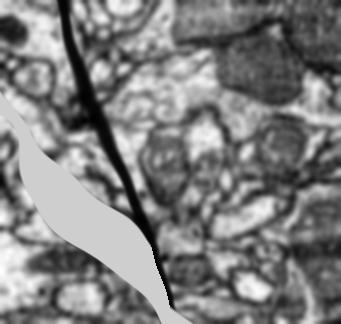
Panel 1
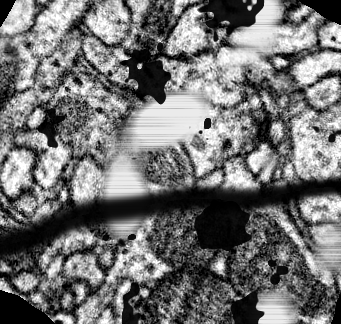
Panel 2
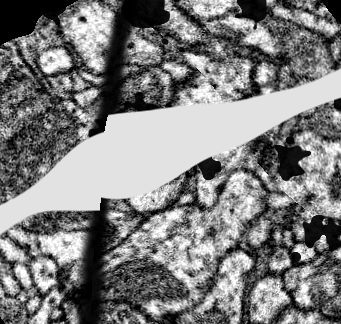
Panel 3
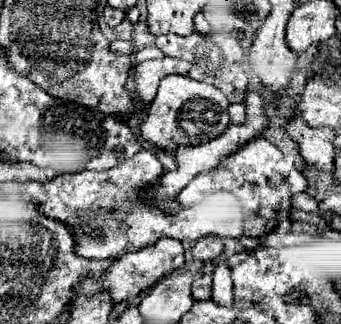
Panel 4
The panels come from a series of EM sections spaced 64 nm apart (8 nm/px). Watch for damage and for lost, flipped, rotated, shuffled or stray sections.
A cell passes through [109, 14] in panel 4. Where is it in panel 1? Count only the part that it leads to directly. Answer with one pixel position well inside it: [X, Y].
[269, 270]

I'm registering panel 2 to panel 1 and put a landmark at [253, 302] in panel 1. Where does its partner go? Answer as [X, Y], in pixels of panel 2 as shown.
[7, 163]

